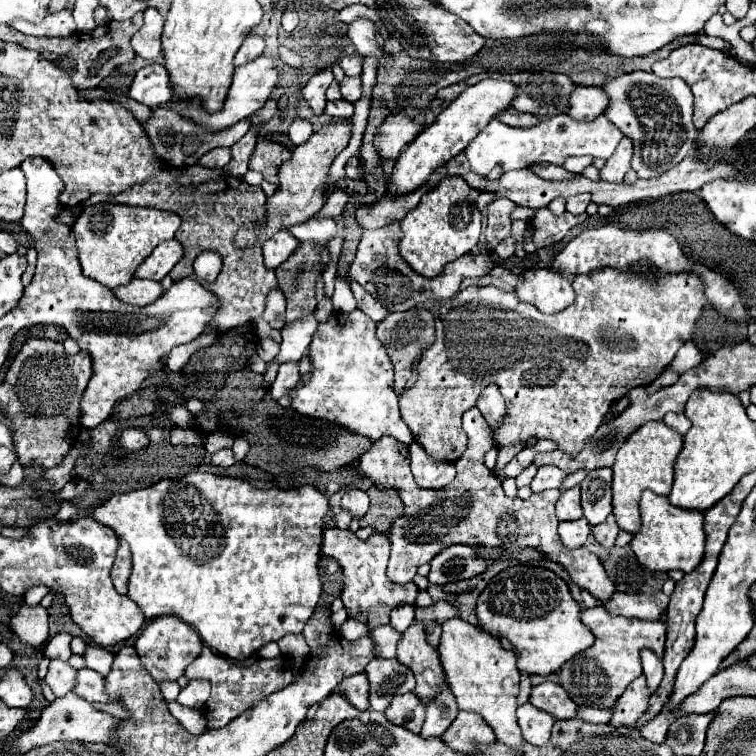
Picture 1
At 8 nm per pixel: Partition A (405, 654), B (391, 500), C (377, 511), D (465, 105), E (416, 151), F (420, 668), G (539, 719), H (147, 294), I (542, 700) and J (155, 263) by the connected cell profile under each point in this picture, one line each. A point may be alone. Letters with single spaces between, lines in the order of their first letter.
A F
B C
D E
G
H
I
J

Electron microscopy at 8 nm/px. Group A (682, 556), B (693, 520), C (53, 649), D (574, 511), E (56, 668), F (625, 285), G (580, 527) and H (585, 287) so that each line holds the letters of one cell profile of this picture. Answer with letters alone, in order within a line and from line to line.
A B
C
D
E
F H
G

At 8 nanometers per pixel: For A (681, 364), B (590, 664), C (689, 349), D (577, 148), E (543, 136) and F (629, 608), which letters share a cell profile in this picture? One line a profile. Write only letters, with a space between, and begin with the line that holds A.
A C
B
D E
F

